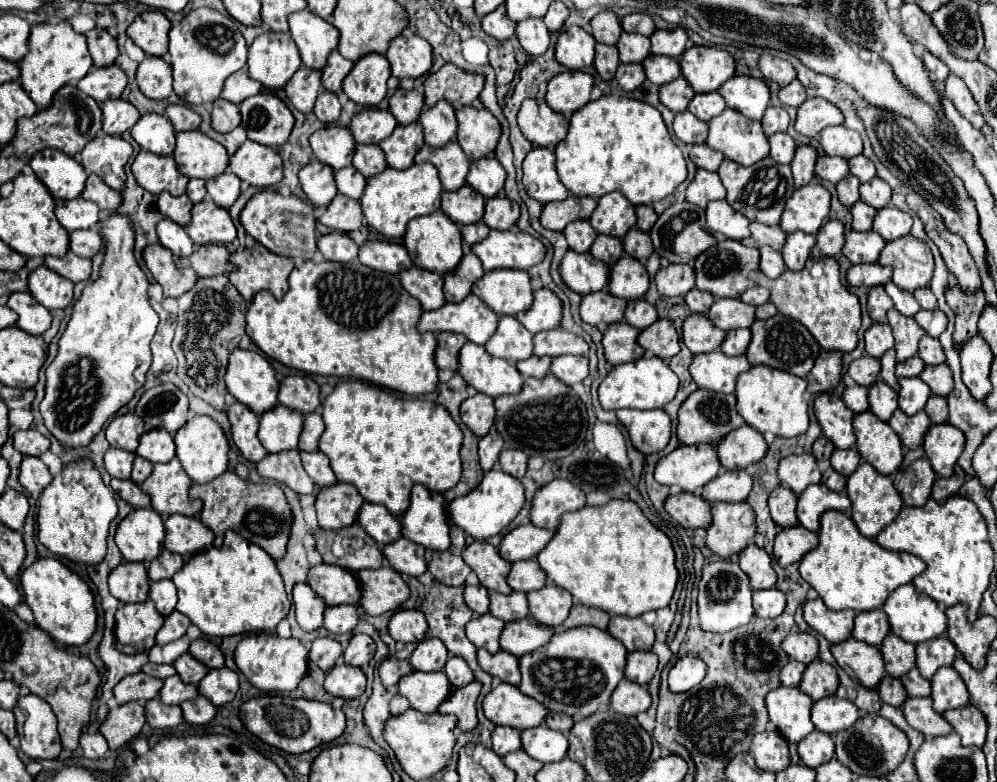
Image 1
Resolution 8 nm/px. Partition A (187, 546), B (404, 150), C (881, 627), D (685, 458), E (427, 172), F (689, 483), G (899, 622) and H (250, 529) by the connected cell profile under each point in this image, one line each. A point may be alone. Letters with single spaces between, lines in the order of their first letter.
A
B
C
D F
E
G
H

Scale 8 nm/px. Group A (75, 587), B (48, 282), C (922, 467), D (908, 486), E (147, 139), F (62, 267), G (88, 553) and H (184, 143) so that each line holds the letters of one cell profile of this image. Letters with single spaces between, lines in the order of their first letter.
A
B
C D
E
F
G
H

